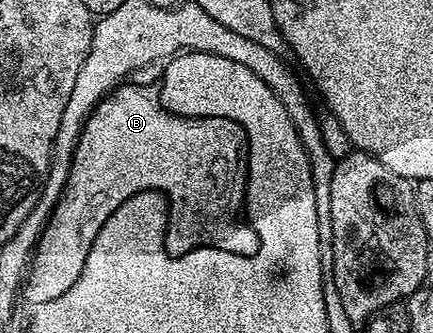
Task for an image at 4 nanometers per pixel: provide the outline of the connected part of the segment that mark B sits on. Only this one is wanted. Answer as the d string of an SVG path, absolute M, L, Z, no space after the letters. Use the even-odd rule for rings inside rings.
M124 82L119 87L112 90L107 97L104 98L91 111L87 120L83 124L81 130L81 138L75 147L75 156L71 160L71 169L67 175L67 185L63 188L59 200L55 204L55 208L51 211L51 218L43 227L43 232L39 235L39 243L35 246L35 254L31 258L31 267L27 269L27 275L21 289L22 299L27 299L31 306L38 306L45 302L53 302L53 298L61 298L61 294L65 294L65 290L69 290L69 286L73 286L73 282L77 282L77 278L81 278L81 270L85 266L85 258L89 258L89 250L93 246L93 242L97 238L97 234L101 230L101 226L105 226L108 218L125 203L129 198L133 198L138 192L157 192L162 194L167 202L167 229L163 231L163 248L170 256L184 256L190 252L198 252L200 248L217 248L222 252L232 252L238 256L253 256L257 254L259 249L259 239L253 230L250 221L242 216L243 204L245 208L245 195L247 192L247 135L245 130L237 122L233 122L227 117L205 116L202 118L192 118L190 116L178 116L164 108L159 101L159 90L154 83L152 84L131 84L132 82Z

